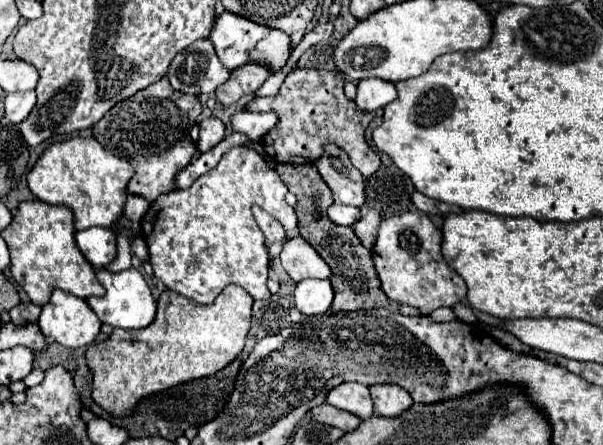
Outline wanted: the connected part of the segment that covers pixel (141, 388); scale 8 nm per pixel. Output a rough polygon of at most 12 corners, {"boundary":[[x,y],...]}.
{"boundary":[[163,291],[149,327],[87,349],[113,417],[221,371],[243,351],[253,297]]}

